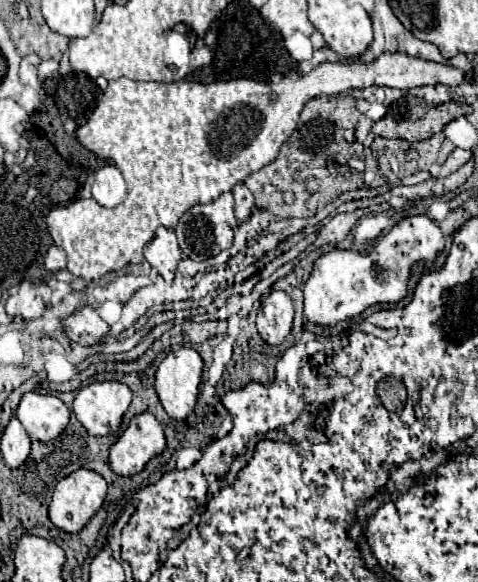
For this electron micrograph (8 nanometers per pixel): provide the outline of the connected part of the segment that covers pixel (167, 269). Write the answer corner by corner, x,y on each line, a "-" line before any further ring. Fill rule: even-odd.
161,226
157,228
153,240
145,246
145,260
167,280
171,282
173,280
173,274
175,274
175,268
177,268
177,262
181,260
181,250
179,250
179,244
177,244
177,238
175,238
175,232

